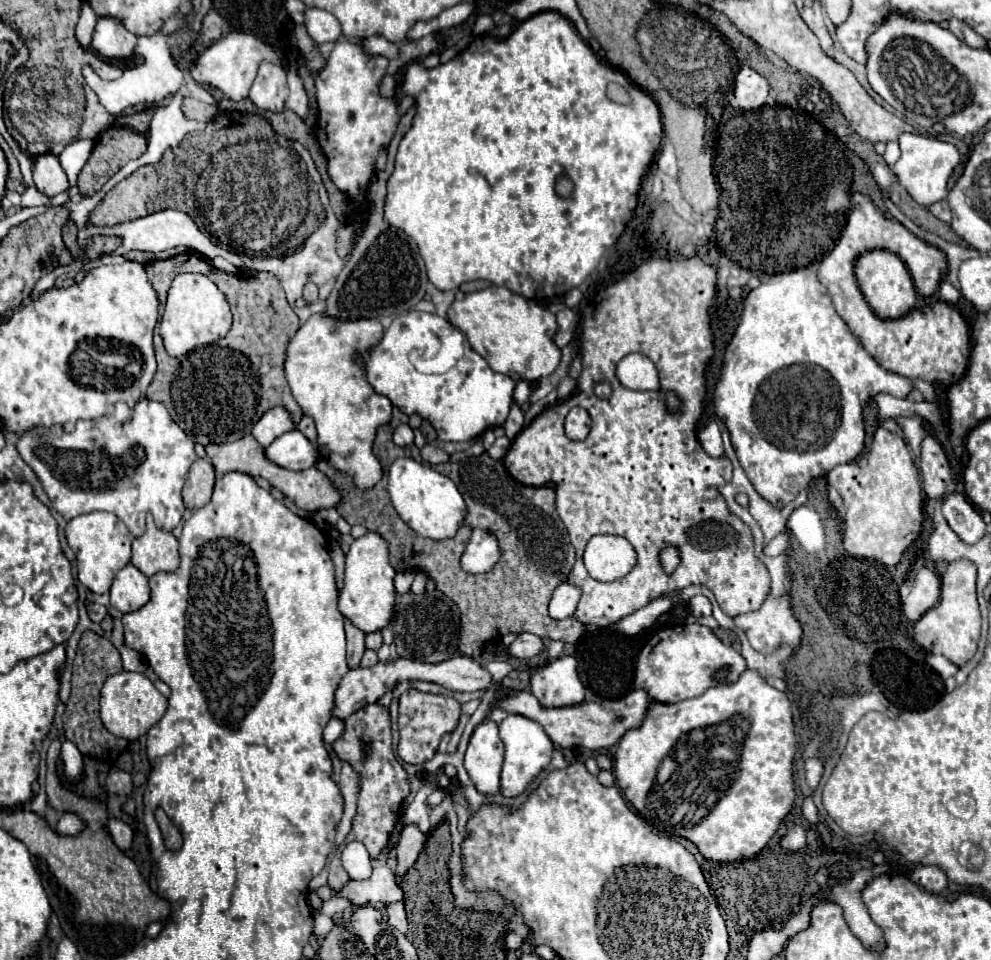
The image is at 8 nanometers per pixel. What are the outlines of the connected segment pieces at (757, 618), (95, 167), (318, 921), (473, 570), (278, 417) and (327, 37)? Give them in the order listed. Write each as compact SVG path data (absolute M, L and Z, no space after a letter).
M786 564L786 578L784 578L784 598L772 598L768 596L762 604L760 610L756 612L748 612L748 614L740 614L734 618L734 624L746 632L750 644L754 650L762 652L762 654L770 654L774 650L778 650L778 646L788 644L792 646L792 650L796 650L796 646L800 646L800 638L802 638L802 626L800 620L796 618L794 610L792 610L792 598L790 598L790 588L792 588L792 574L788 574L788 564Z
M124 126L106 128L94 144L94 150L78 174L78 190L82 196L96 194L128 160L144 154L146 136Z
M314 914L314 936L316 938L326 938L328 936L328 932L332 930L332 926L334 926L334 922L332 922L332 918L328 918L328 916L324 916L324 914Z
M472 530L470 542L466 544L466 550L460 558L462 570L468 574L484 574L492 570L500 562L500 544L494 534L488 530Z
M276 406L272 410L268 410L252 428L252 436L262 444L262 446L270 446L278 436L282 436L284 432L294 430L296 424L292 422L290 414L282 408Z
M306 8L304 24L314 42L336 42L340 38L340 22L328 10Z

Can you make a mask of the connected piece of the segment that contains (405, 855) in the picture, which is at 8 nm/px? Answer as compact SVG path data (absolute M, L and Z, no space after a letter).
M408 825L402 830L400 842L396 846L396 850L398 850L398 872L396 872L398 882L402 880L406 870L416 862L424 842L426 842L426 836L422 834L416 825Z

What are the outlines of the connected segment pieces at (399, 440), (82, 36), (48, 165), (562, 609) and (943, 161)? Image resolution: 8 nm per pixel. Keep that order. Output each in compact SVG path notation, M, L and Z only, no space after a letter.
M400 424L396 430L394 430L394 444L396 446L410 446L414 442L414 432L408 424Z
M84 4L82 6L82 20L78 20L78 24L76 24L76 38L78 38L78 42L84 46L84 48L88 48L90 46L90 40L92 40L92 30L94 30L94 26L96 26L96 14L92 12L92 8L88 6L88 4Z
M46 152L46 154L36 156L36 160L34 160L34 184L42 194L46 194L50 198L56 194L62 194L70 188L66 172L64 172L56 154Z
M564 582L564 584L560 584L560 586L554 590L548 612L550 612L550 616L556 618L556 620L568 618L568 616L574 614L578 600L580 600L580 586L572 586L570 582Z
M902 134L900 136L900 160L894 164L894 174L898 182L908 190L908 194L922 206L930 206L948 196L948 178L954 166L960 162L960 154L954 144L922 136L922 134Z

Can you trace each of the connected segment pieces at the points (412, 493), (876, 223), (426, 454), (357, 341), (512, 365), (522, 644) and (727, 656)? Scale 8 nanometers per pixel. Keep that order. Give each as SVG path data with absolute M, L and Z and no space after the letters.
M398 458L390 466L388 492L400 518L420 536L442 540L456 534L456 526L464 520L464 498L450 478L412 458Z
M852 194L852 208L846 222L846 228L834 246L834 250L820 262L818 278L828 288L836 312L844 318L844 322L850 326L850 330L862 340L862 346L874 356L874 360L888 372L910 376L910 378L924 378L924 380L940 380L940 382L956 382L968 364L970 354L970 334L964 318L960 312L946 304L946 302L932 302L928 306L922 306L920 310L910 310L910 314L904 314L900 318L888 318L882 320L874 314L870 304L866 302L858 282L854 280L854 266L856 260L870 250L888 250L906 264L914 288L918 292L926 292L926 296L934 296L938 290L940 280L946 274L946 258L944 254L926 244L924 240L916 238L912 232L908 232L900 222L888 220L882 214L876 212L872 200L864 194Z
M426 444L426 446L420 450L420 456L422 456L422 460L426 460L426 462L448 462L448 454L442 452L440 448L432 446L432 444Z
M324 314L308 318L290 340L286 350L286 380L292 388L292 396L300 404L302 412L312 416L318 430L318 450L330 466L348 474L356 488L372 488L380 476L382 466L372 452L376 428L388 424L392 418L392 404L386 396L378 396L366 380L366 368L362 362L354 362L356 356L364 356L376 342L380 342L384 330L378 320L356 320L338 324Z
M492 286L466 294L464 300L456 300L450 306L448 320L466 334L472 350L486 358L492 370L508 374L512 380L534 382L542 376L550 376L560 364L562 352L554 342L558 332L556 316L508 288Z
M530 632L518 634L518 638L516 638L516 640L510 644L510 648L508 648L510 656L520 658L520 660L536 658L536 656L540 656L544 650L546 650L544 640L542 640L540 636L536 636L536 634L530 634Z
M680 624L658 631L645 644L636 662L634 688L642 688L650 698L660 702L680 702L704 694L716 682L734 682L744 670L746 660L742 654L718 640L706 626Z

